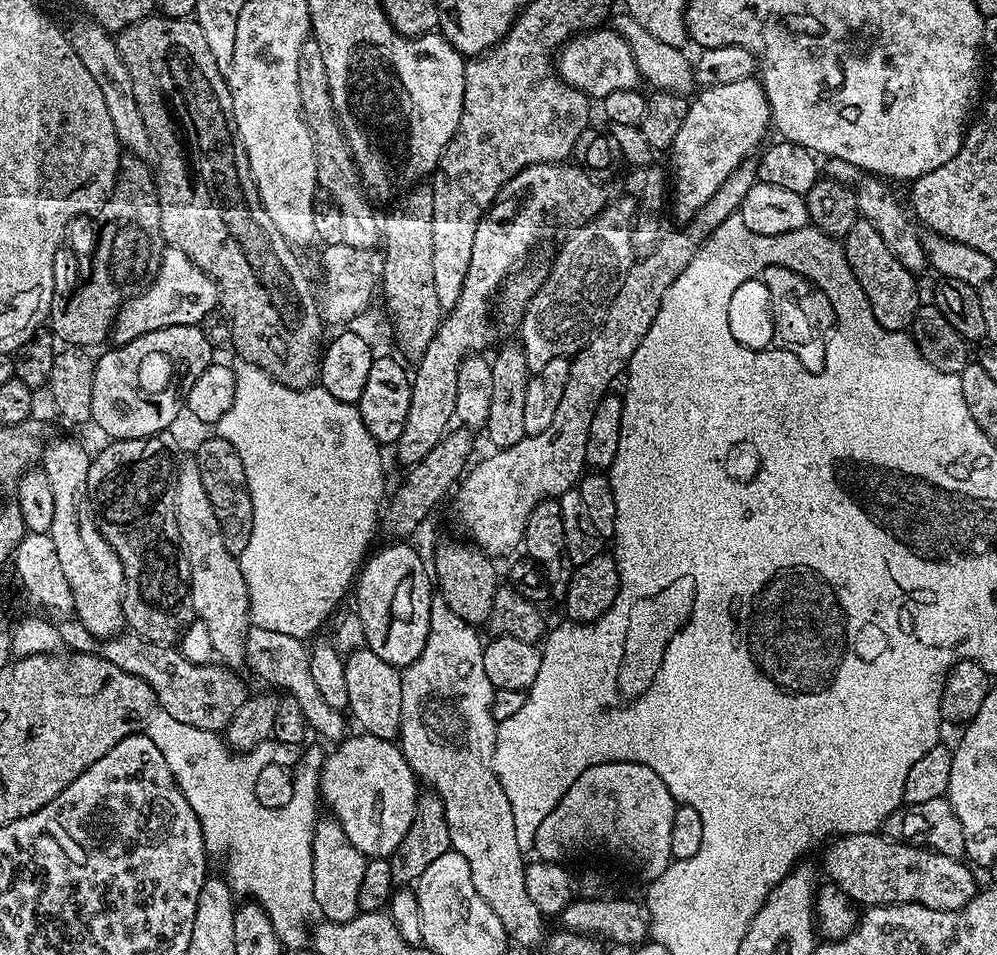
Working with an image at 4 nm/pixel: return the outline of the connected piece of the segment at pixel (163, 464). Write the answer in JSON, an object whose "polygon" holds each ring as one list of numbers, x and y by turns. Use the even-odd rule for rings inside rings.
{"polygon":[[163,435,147,436,147,438,134,438,133,440,112,440,101,450,100,453,91,457,92,465,88,471,88,495,87,503,90,505,91,515,96,522,97,530,102,534,102,538,106,538,106,542,110,542,110,546,114,550,114,554,118,554,118,558,122,564,124,571,124,622,125,625,133,633,136,633,143,639,150,642,175,645,180,637,184,635,189,626,192,625,194,613,192,611,192,585,188,582,185,565,182,563,182,553,180,551,180,535,178,534,178,522,174,518,174,464,172,468,172,456,168,453,170,444]]}

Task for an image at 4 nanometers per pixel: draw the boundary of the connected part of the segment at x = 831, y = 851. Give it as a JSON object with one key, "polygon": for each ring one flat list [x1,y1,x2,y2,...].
{"polygon":[[867,832,836,836,828,846,824,852,827,879,860,906,917,904,939,912,957,912,978,891,973,869,967,863,919,844,906,844,883,834]]}

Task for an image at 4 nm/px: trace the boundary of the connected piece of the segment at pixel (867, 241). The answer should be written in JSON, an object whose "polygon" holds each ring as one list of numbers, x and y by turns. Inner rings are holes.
{"polygon":[[859,219,854,226,850,226,850,234,842,237,842,247,854,278,858,278,858,286,862,286,862,294,866,294,868,311,874,314,877,325,890,330,894,334,900,334,911,329,914,314,922,303,920,292,916,289,917,277,905,266,902,266,898,259,894,258,894,254,890,252,889,247,886,246,885,242,882,242,881,234,874,230,870,222]]}

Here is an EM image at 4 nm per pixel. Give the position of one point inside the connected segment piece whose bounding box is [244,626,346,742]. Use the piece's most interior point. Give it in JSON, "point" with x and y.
{"point":[280,659]}

